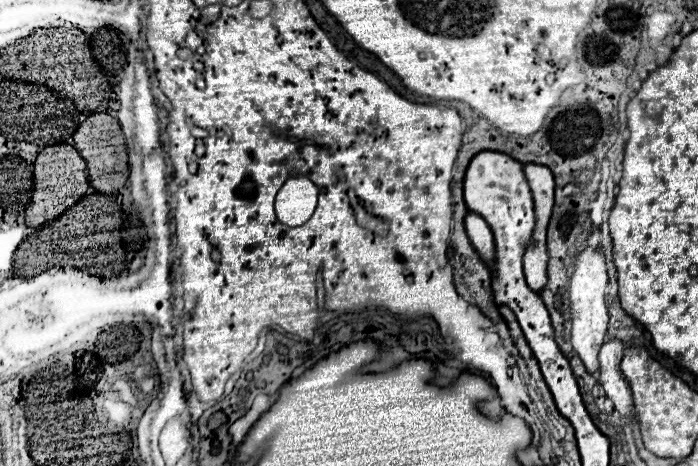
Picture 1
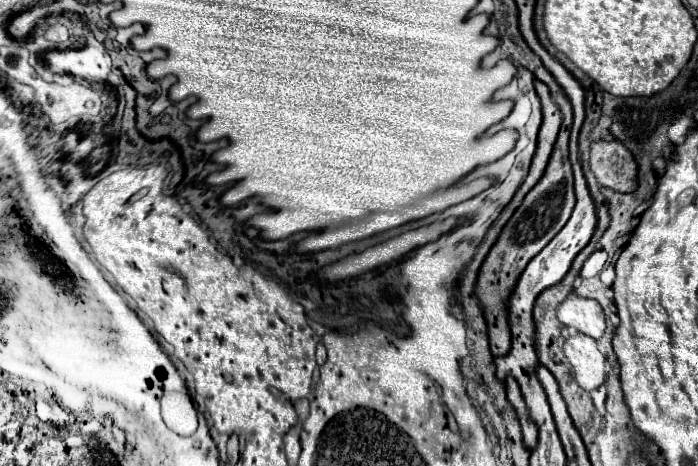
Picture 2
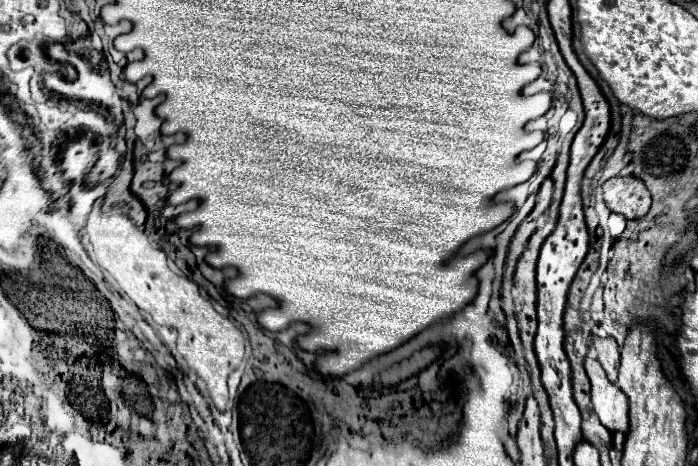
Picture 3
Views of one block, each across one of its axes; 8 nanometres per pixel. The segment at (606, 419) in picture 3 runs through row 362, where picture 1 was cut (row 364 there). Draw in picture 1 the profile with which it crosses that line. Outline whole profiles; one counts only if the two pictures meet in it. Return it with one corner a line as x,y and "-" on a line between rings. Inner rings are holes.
586,248
574,266
574,274
570,278
570,310
572,310
572,346
582,358
586,370
590,374
596,374
600,368
598,352
602,344
606,342
606,330
608,330
608,308
606,308
606,262
602,252
594,252
592,248

